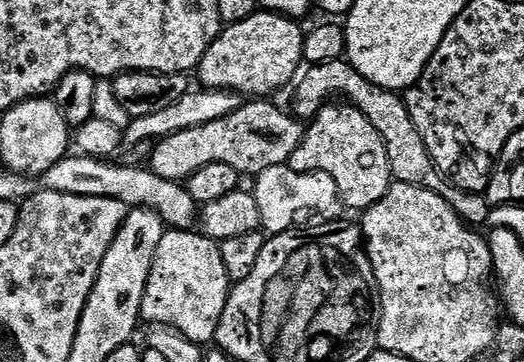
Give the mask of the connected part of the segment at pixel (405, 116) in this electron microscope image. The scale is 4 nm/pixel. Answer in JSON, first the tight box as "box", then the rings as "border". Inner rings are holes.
{"box":[295,59,493,227],"border":[[[344,59],[321,65],[308,65],[299,80],[295,82],[295,89],[297,103],[305,105],[309,111],[319,109],[321,105],[329,104],[333,99],[347,98],[362,111],[362,115],[366,115],[366,119],[370,119],[374,131],[378,131],[386,147],[386,155],[390,159],[390,171],[396,181],[434,191],[434,195],[450,203],[453,211],[469,227],[489,224],[493,206],[488,205],[487,196],[484,193],[468,193],[465,189],[459,189],[441,173],[432,156],[426,151],[426,143],[422,143],[422,135],[418,135],[418,127],[414,127],[414,119],[410,119],[405,98],[399,92],[370,83],[370,79],[358,75],[358,71],[354,71],[354,67]]]}

